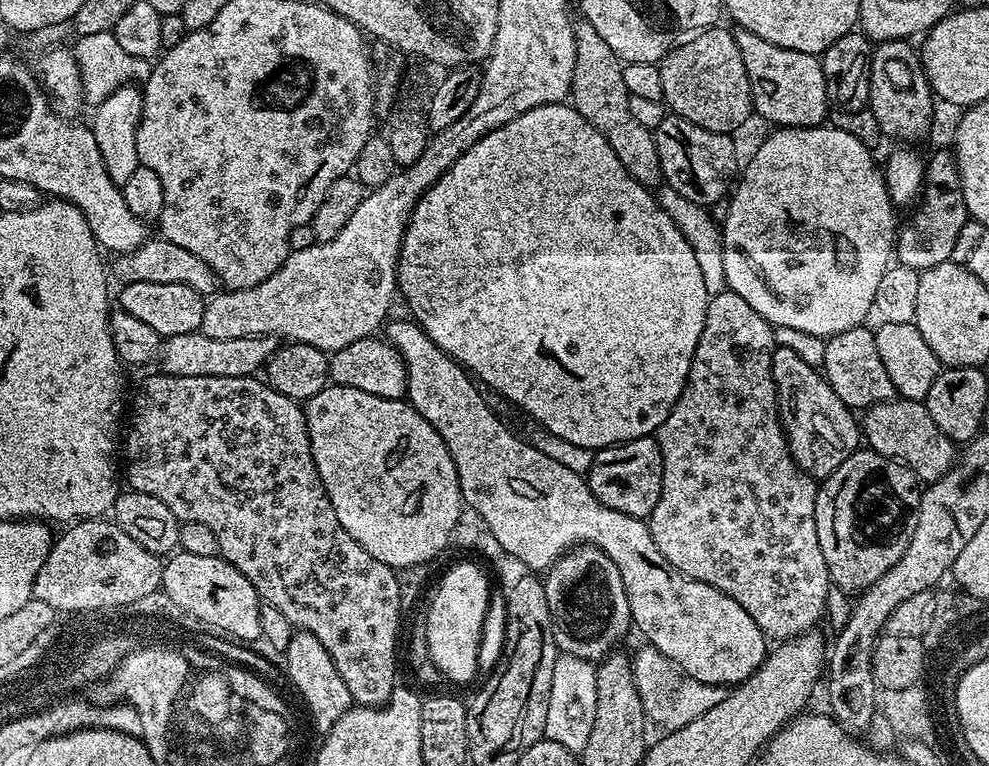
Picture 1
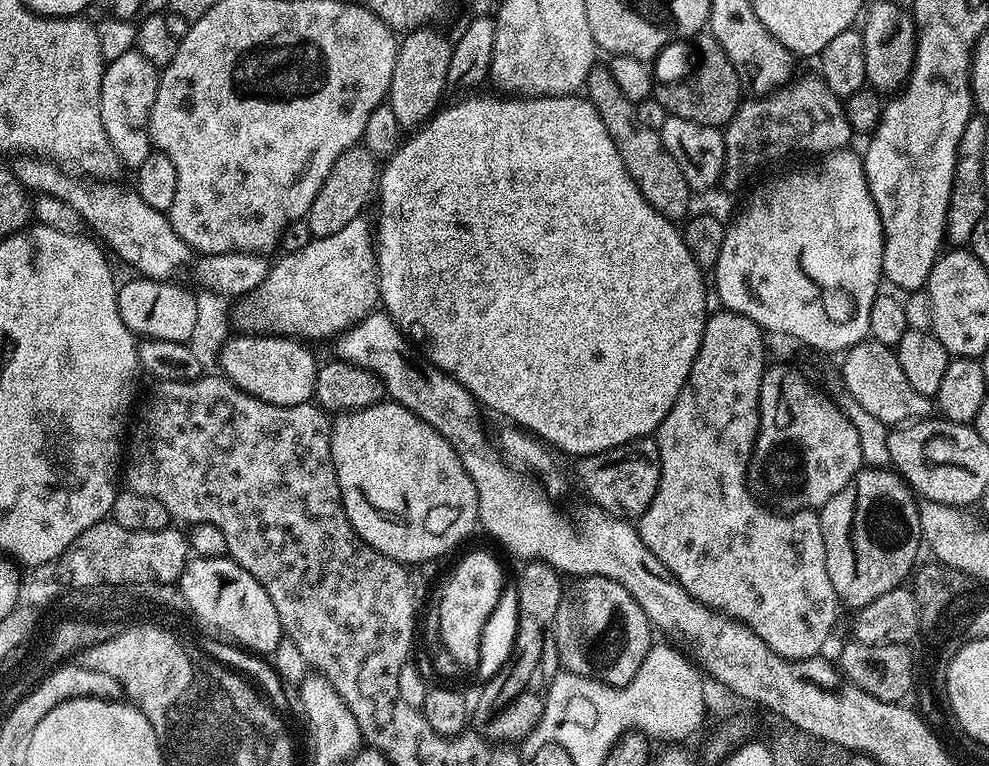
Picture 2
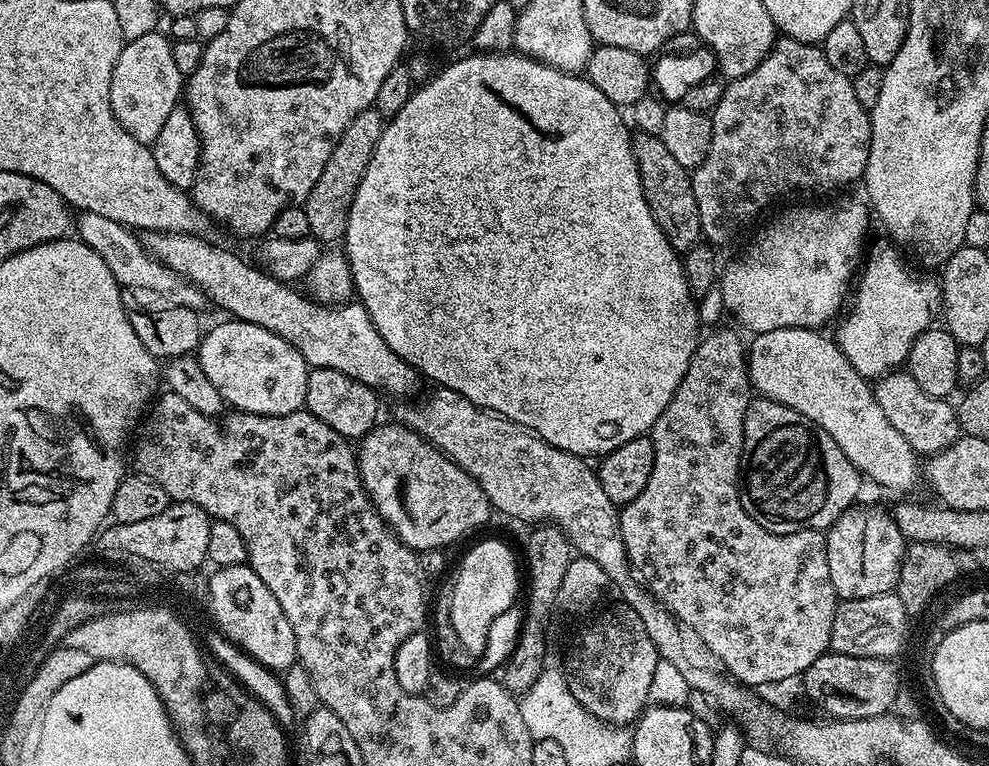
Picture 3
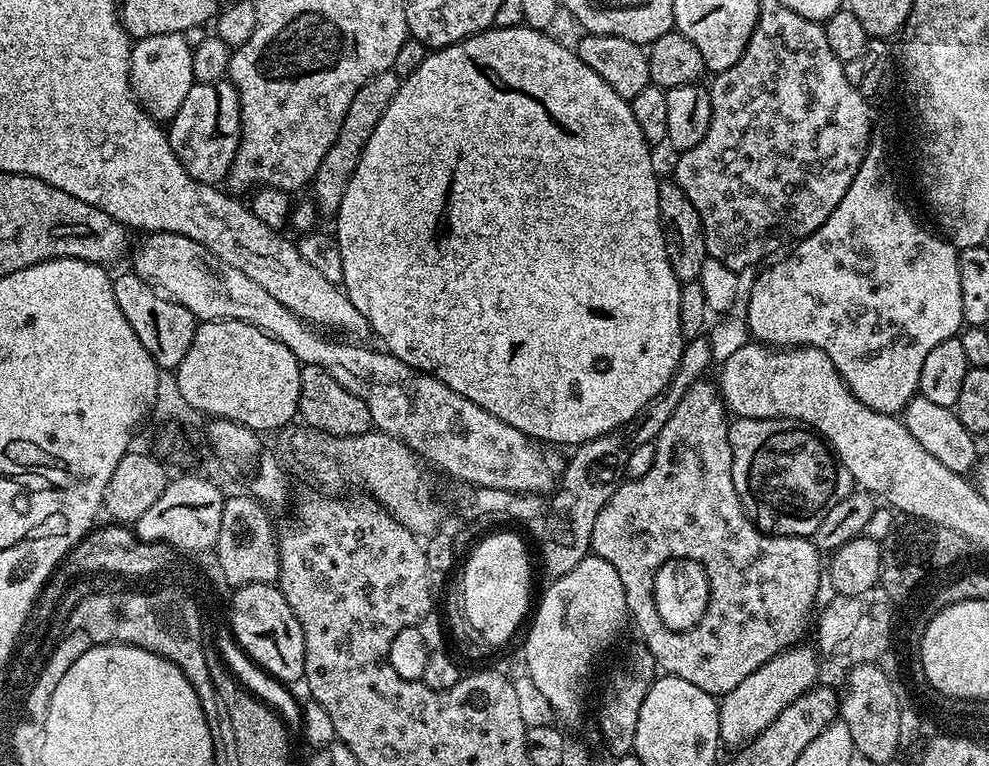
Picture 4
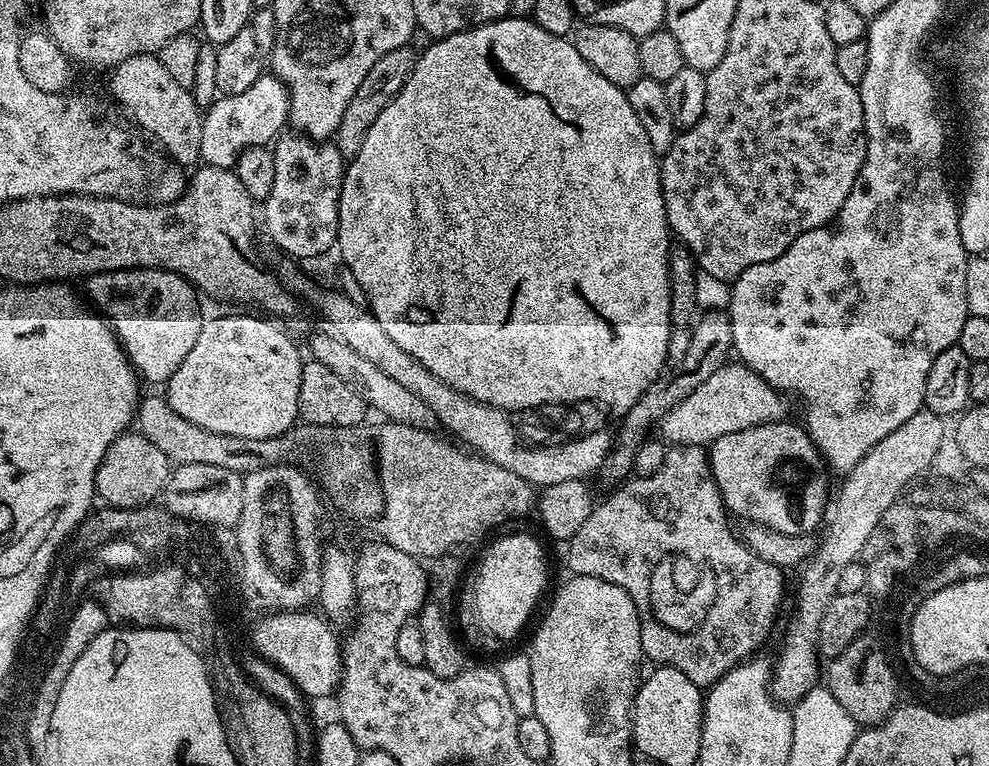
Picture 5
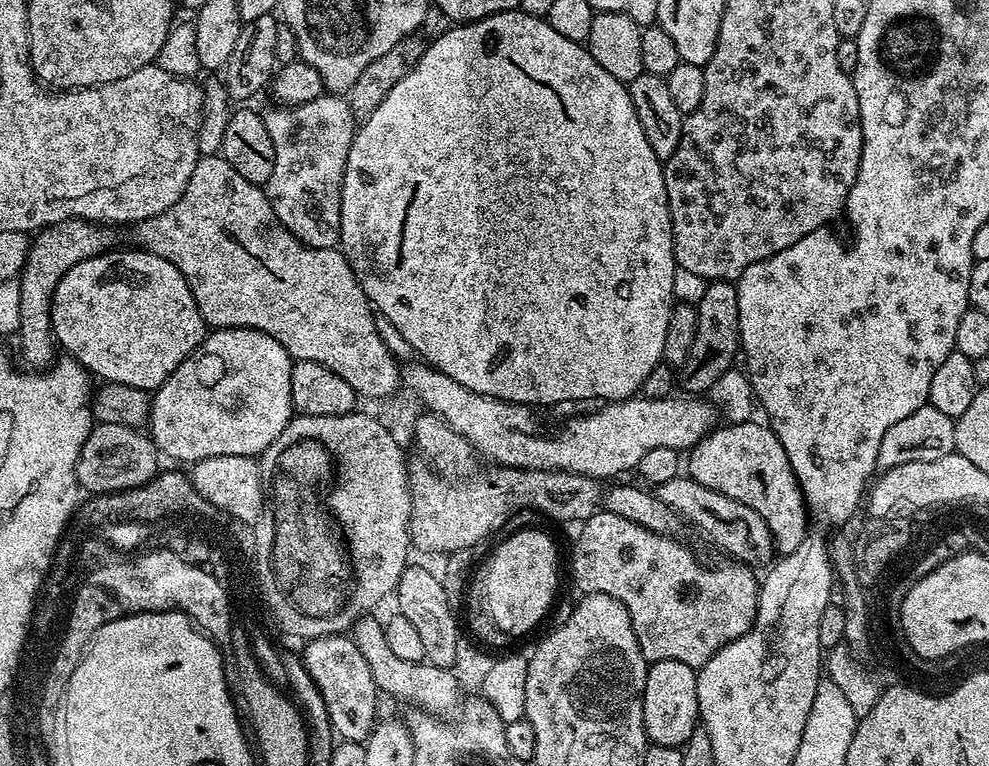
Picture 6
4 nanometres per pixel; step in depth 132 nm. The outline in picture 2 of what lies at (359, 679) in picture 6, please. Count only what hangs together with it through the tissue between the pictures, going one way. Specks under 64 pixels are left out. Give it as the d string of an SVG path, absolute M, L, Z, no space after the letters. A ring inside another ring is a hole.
M192 556L182 570L180 584L181 593L185 596L191 615L195 619L197 616L198 619L221 628L239 647L253 654L270 654L278 646L278 642L285 639L284 627L280 624L278 610L274 610L274 602L270 602L270 594L266 594L266 590L258 582L258 578L254 578L254 574L238 566L236 561L228 556L222 558Z

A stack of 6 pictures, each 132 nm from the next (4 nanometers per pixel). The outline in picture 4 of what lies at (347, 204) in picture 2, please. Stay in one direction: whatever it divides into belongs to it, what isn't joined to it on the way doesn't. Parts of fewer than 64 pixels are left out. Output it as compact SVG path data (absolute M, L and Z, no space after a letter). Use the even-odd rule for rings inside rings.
M392 70L379 72L366 81L358 94L354 94L354 102L350 102L350 110L346 110L342 126L338 126L338 138L334 138L334 146L326 150L322 166L318 166L310 185L310 192L316 195L314 207L321 217L335 217L336 211L342 206L342 197L346 194L346 186L350 186L350 178L354 178L354 170L362 158L362 150L366 150L366 142L370 142L370 134L374 134L374 126L378 126L386 106L390 106L394 94L398 94L401 83L401 77Z

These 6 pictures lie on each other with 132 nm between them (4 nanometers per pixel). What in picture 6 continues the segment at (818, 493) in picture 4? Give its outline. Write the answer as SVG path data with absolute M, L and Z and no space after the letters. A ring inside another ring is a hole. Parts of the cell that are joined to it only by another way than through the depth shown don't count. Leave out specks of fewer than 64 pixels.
M731 422L725 423L725 428L721 426L713 427L712 431L708 435L702 437L700 441L691 448L686 456L686 472L692 479L698 481L702 486L710 486L710 490L718 490L718 494L726 494L730 498L734 498L738 502L742 502L746 506L750 506L750 510L754 510L758 515L766 522L766 526L772 532L772 539L774 541L774 548L780 556L790 554L794 550L798 550L798 546L802 546L805 536L809 535L810 528L808 528L808 518L810 519L809 511L806 509L806 501L803 492L800 491L800 484L796 481L796 475L794 470L790 466L790 462L786 458L786 450L782 450L782 442L778 442L776 435L772 433L771 428L767 423L760 422L745 422L743 424L734 424Z

